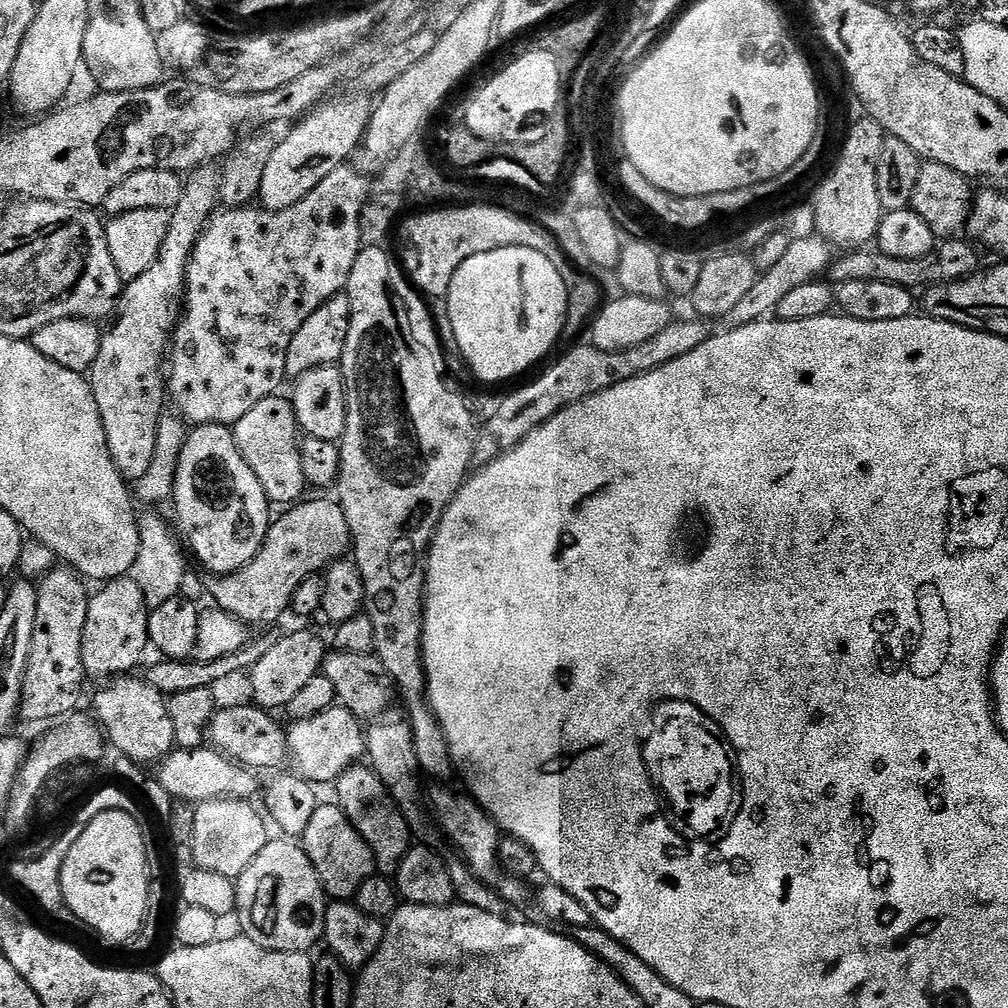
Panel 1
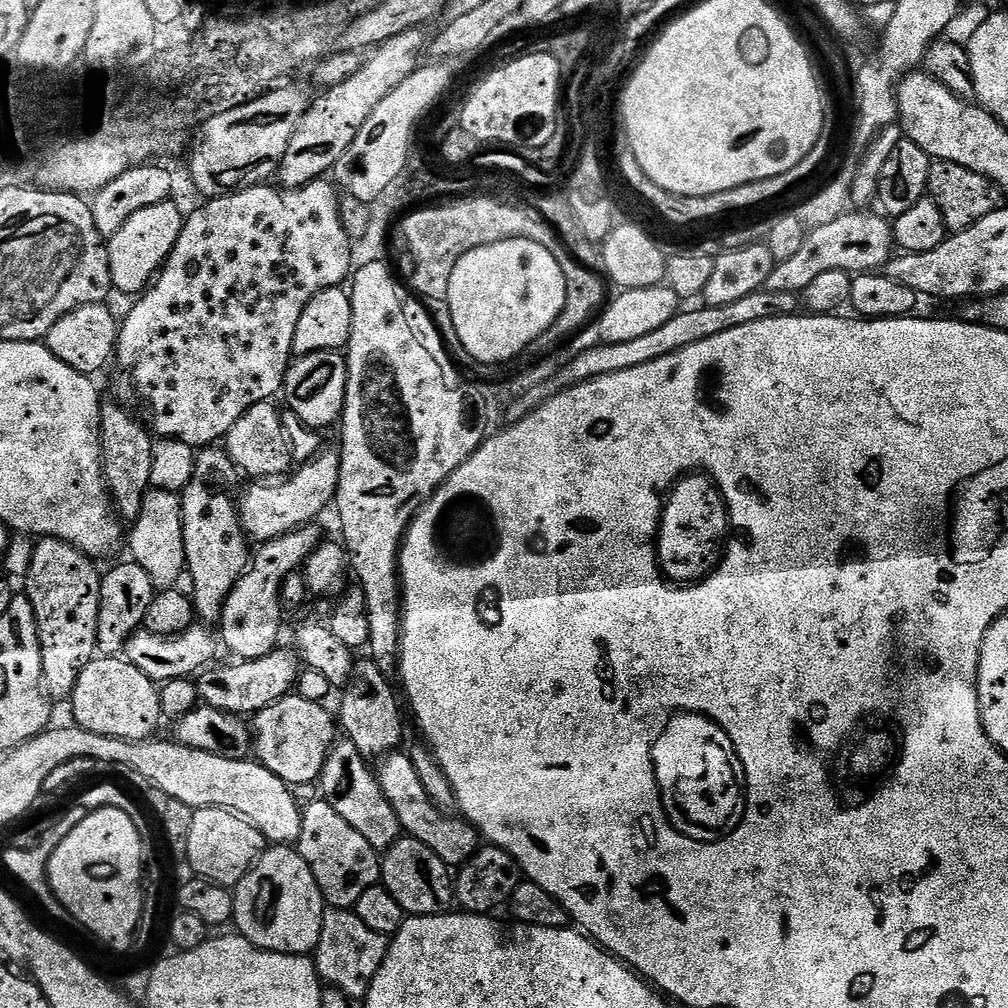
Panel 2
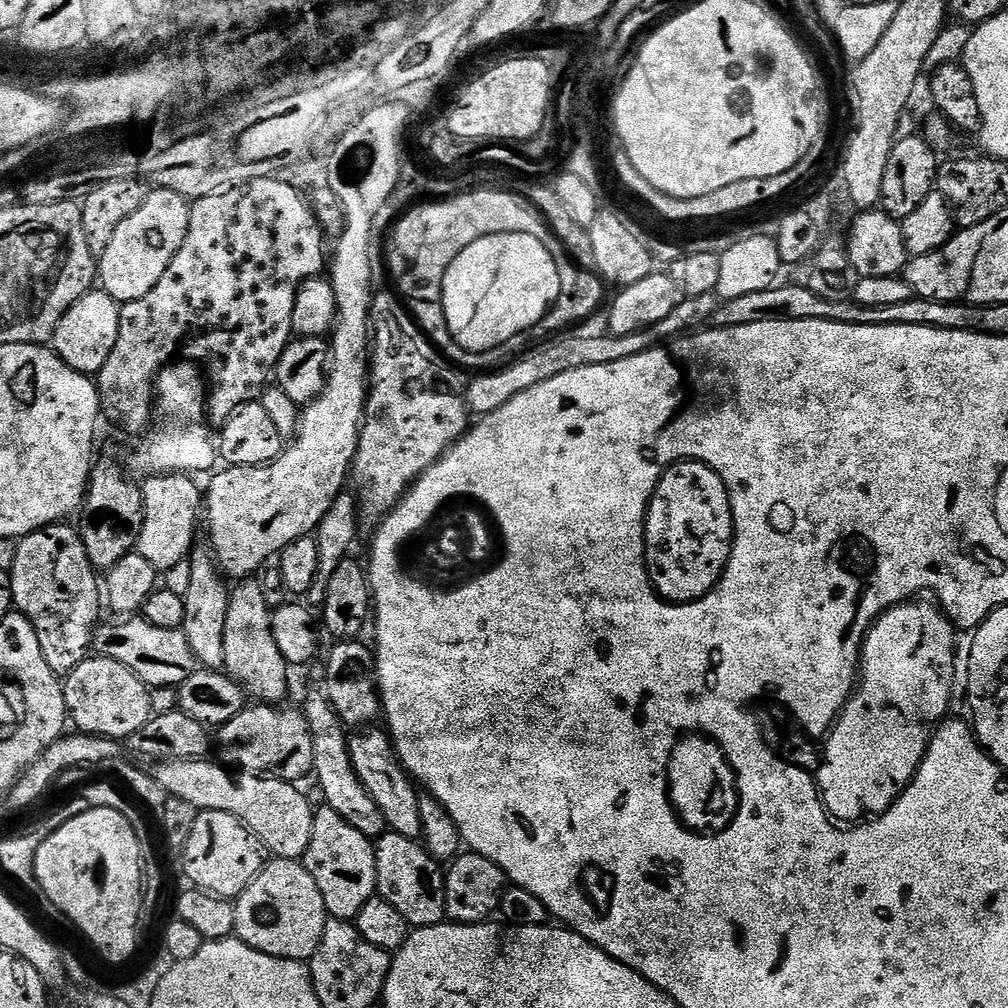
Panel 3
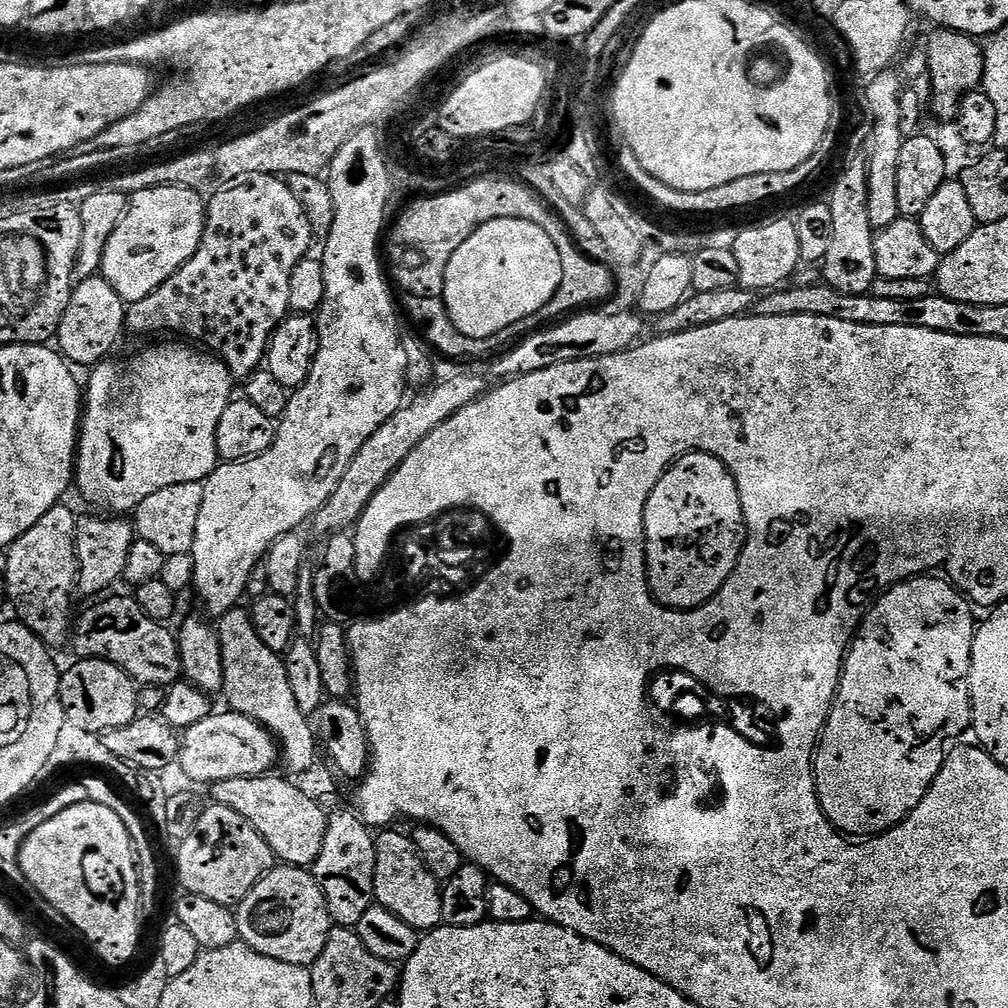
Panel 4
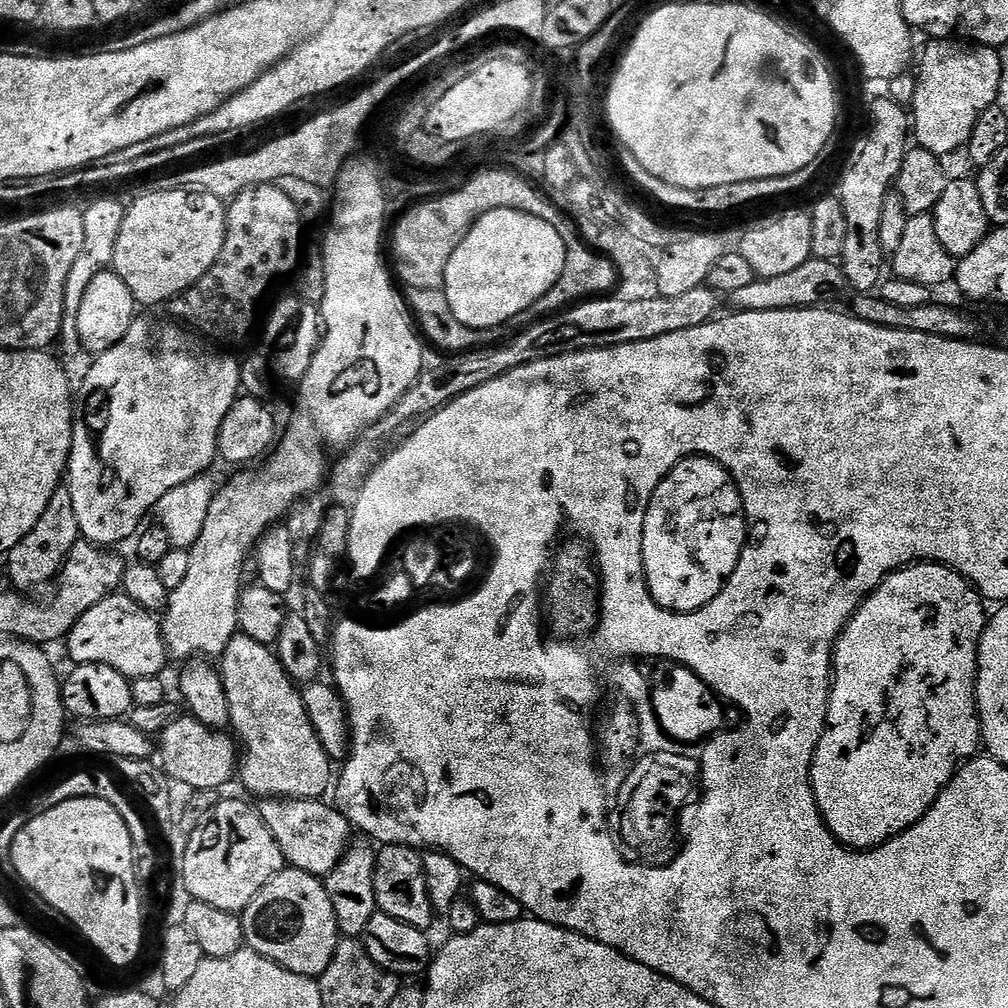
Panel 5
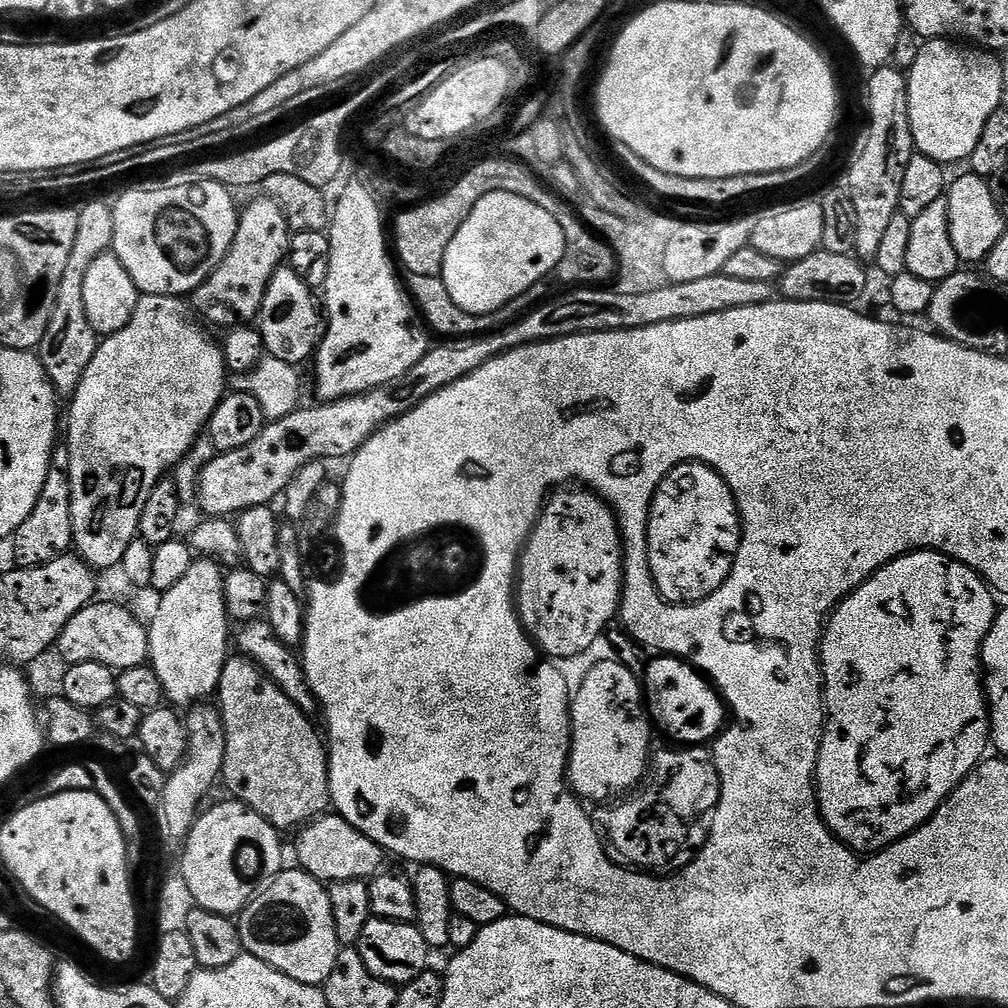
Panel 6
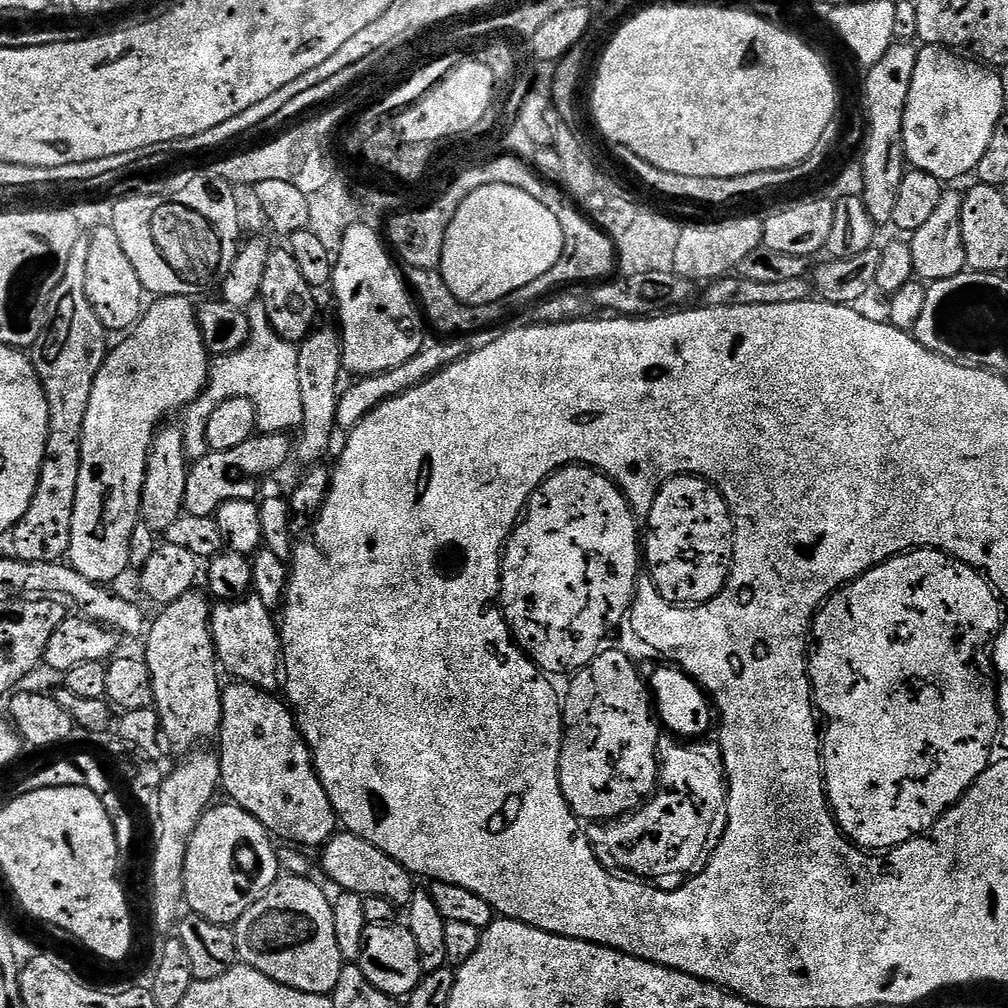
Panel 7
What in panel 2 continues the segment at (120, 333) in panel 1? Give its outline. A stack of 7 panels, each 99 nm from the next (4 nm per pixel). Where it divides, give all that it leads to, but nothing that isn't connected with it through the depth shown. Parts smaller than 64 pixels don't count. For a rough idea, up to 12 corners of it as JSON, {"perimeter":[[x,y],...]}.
{"perimeter":[[101,403],[104,480],[119,519],[136,521],[152,488],[154,436]]}

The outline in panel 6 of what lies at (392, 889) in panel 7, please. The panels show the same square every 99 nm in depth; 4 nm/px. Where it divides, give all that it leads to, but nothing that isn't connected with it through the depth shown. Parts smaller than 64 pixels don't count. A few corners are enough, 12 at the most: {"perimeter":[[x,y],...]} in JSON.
{"perimeter":[[339,814],[299,829],[299,867],[325,885],[368,882],[384,849]]}

